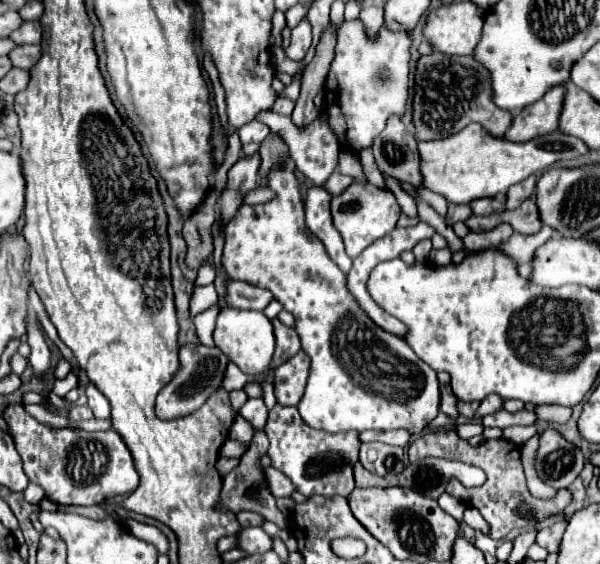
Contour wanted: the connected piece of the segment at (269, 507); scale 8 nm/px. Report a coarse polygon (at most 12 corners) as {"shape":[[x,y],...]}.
{"shape":[[254,430],[248,452],[224,476],[216,506],[256,512],[288,528],[288,516],[264,482],[264,430]]}

